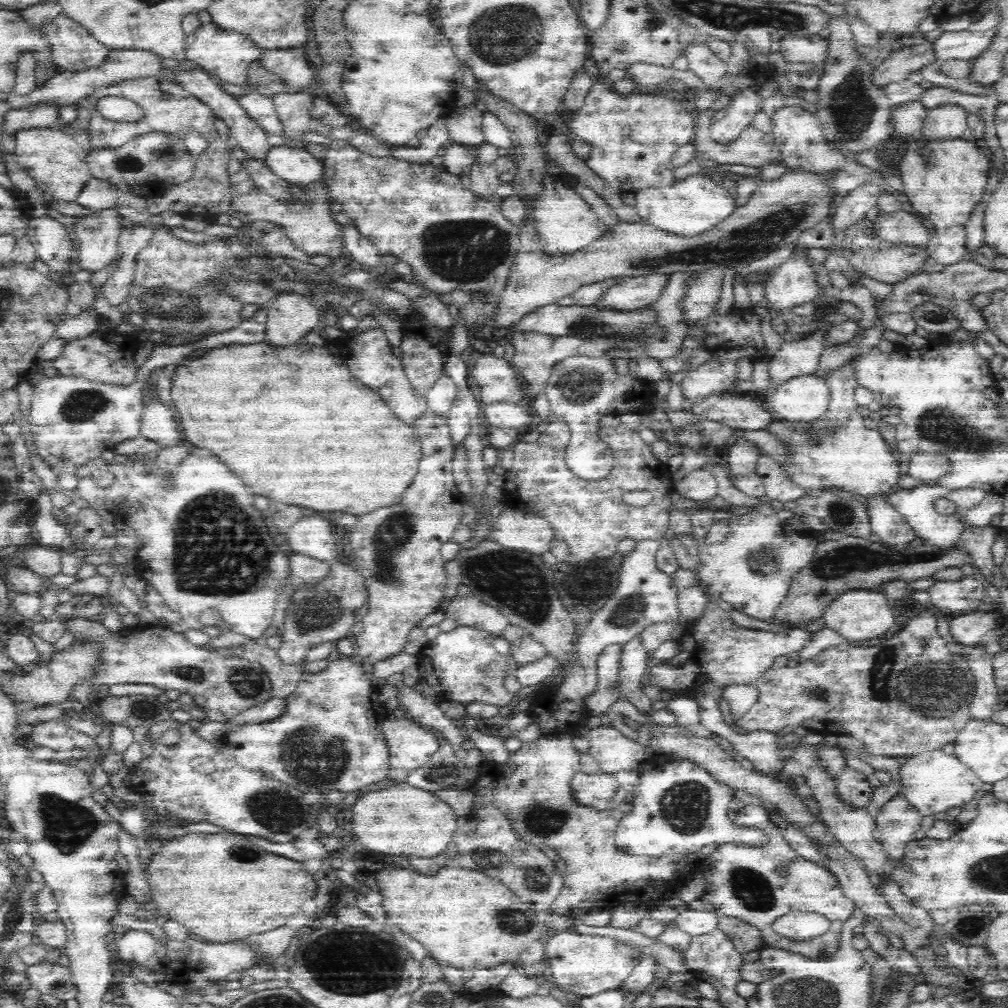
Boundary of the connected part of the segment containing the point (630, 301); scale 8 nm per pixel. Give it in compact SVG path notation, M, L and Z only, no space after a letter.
M642 276L642 278L626 278L622 284L612 286L606 290L598 302L592 302L588 308L600 312L614 312L614 314L630 314L636 312L660 296L666 276Z

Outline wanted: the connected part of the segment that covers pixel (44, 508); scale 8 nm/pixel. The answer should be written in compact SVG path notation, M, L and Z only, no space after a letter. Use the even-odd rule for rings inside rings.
M46 488L42 490L42 494L38 496L38 514L36 514L36 540L38 544L42 544L44 548L60 548L60 544L64 542L64 538L68 536L68 528L62 526L54 514L52 514L52 498L48 496Z

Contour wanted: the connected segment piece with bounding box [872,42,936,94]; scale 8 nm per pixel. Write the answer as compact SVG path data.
M920 44L920 46L912 46L912 48L902 48L896 54L892 54L892 58L888 58L888 62L884 62L884 66L878 66L872 72L872 86L874 90L880 90L882 94L886 94L888 86L896 86L896 82L904 82L910 78L910 74L920 72L926 64L936 62L932 44Z

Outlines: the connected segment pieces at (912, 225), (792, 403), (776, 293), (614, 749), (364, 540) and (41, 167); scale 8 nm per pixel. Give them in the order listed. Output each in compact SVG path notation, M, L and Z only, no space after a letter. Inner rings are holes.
M902 208L892 210L888 214L882 212L874 222L874 232L882 240L886 240L886 242L890 242L894 246L918 244L918 246L926 248L928 228L924 228L922 222L914 214L910 214L910 212L902 210Z
M816 374L810 376L798 376L790 378L788 382L774 388L774 394L766 402L770 408L774 420L788 420L788 422L816 422L818 418L824 418L830 408L830 384L826 378L820 378Z
M808 256L790 258L784 266L772 268L772 280L766 286L768 308L784 314L804 302L816 302L822 288L814 274Z
M600 726L588 730L586 740L590 740L590 756L600 764L600 774L614 776L616 772L638 770L652 754L638 742L628 740L618 730Z
M430 410L422 416L414 430L422 444L422 460L418 466L418 474L412 484L404 490L402 500L396 506L380 508L360 516L358 524L350 530L350 554L348 560L366 578L368 588L368 614L364 616L364 628L358 636L352 636L354 642L354 660L364 668L372 670L378 662L392 660L394 656L404 652L406 640L410 632L432 612L438 612L444 602L446 592L446 564L440 558L440 548L452 542L458 524L462 522L464 496L458 492L452 476L454 462L454 446L450 438L450 422L436 418Z
M22 128L16 134L14 156L18 164L28 172L36 186L46 194L48 200L76 202L82 188L92 180L88 168L88 152L74 140L72 134L66 134L60 128Z

